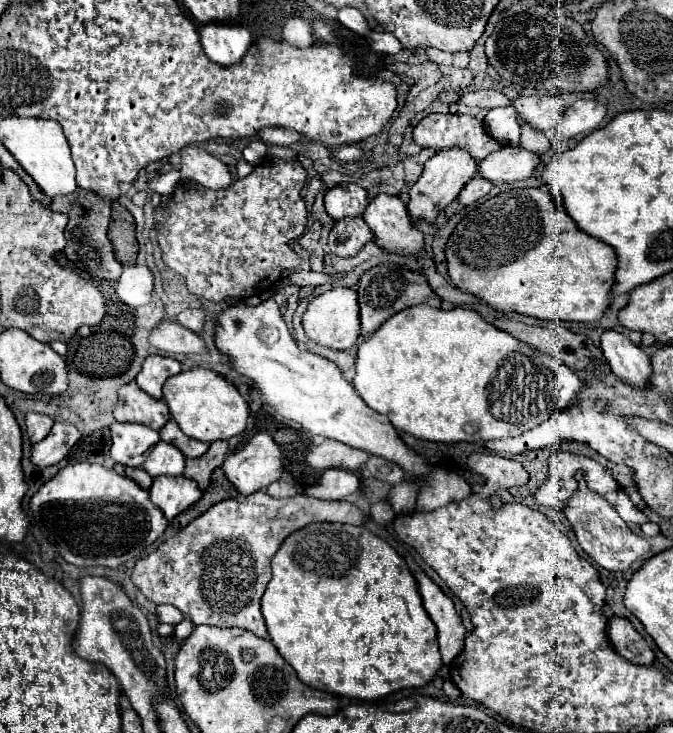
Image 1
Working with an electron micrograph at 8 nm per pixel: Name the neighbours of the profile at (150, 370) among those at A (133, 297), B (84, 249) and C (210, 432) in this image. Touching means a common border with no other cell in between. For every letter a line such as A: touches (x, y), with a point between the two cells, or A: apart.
A: apart
B: apart
C: touches (165, 382)

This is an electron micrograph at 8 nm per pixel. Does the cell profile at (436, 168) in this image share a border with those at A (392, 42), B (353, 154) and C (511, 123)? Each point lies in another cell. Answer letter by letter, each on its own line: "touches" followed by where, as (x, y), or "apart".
A: apart
B: apart
C: apart

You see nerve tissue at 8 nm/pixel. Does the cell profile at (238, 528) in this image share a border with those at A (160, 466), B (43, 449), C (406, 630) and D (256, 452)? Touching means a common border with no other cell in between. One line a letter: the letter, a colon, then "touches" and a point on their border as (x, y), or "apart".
A: apart
B: apart
C: touches (279, 548)
D: touches (252, 493)

